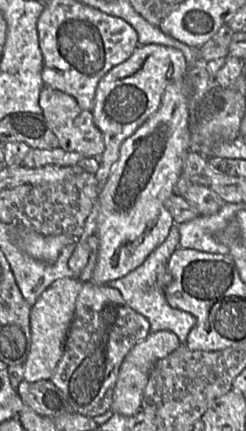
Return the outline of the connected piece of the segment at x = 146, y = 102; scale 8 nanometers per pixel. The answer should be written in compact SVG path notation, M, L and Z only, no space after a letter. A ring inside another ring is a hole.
M159 44L138 46L124 62L111 68L99 81L93 103L93 119L102 132L105 149L97 159L96 179L101 188L119 157L120 146L161 104L165 88L189 76L189 65L179 49Z

